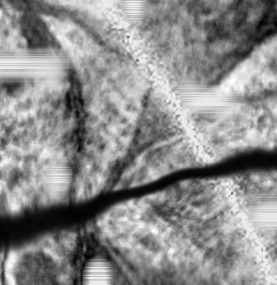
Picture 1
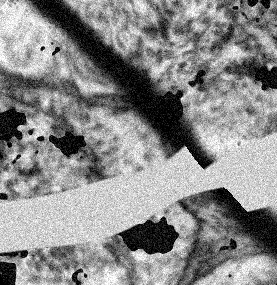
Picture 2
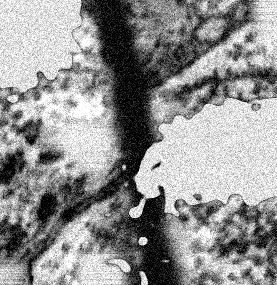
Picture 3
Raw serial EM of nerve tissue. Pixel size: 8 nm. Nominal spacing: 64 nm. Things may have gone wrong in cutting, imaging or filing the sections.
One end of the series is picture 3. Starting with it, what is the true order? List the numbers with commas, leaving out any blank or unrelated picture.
3, 1, 2

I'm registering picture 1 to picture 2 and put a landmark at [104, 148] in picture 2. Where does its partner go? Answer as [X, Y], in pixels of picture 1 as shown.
[91, 146]

